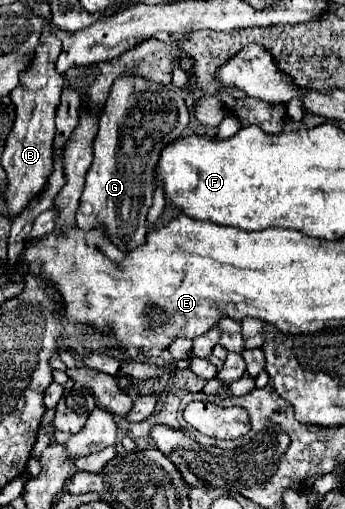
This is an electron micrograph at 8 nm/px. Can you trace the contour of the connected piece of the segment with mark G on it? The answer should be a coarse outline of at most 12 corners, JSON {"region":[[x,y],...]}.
{"region":[[118,78],[76,212],[142,244],[162,148],[190,112],[174,86]]}

